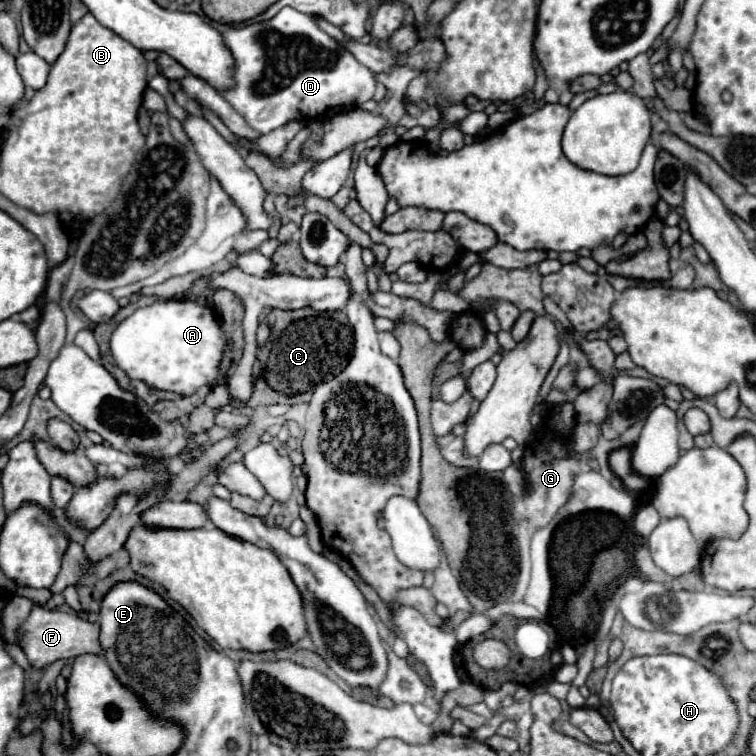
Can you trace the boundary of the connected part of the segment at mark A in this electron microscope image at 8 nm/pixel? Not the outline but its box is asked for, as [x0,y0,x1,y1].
[111,300,223,396]

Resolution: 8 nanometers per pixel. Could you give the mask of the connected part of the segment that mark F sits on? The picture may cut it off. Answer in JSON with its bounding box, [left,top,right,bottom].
[19,606,101,668]

